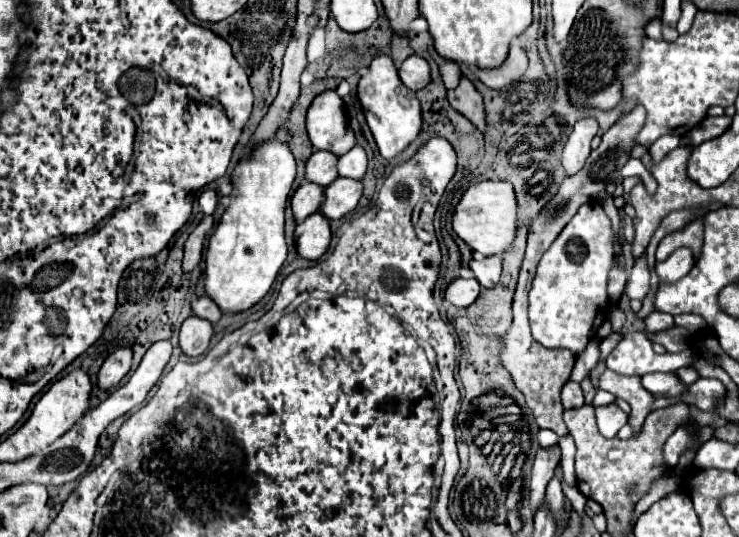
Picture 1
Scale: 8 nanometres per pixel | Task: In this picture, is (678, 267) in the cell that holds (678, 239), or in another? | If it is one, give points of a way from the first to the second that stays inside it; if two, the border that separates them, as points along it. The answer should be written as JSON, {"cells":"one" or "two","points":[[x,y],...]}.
{"cells":"two","points":[[656,262],[666,261],[671,256],[671,253],[674,253],[677,249],[680,248],[689,248],[692,251],[694,258],[696,258]]}

